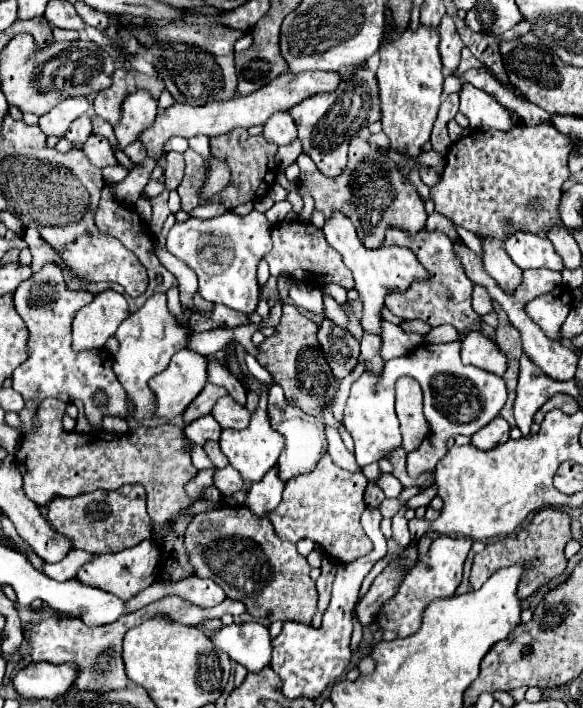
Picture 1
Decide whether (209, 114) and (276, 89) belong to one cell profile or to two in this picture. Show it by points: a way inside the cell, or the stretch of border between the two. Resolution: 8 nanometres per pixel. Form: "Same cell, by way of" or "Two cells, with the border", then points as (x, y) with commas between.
Same cell, by way of (245, 109)

